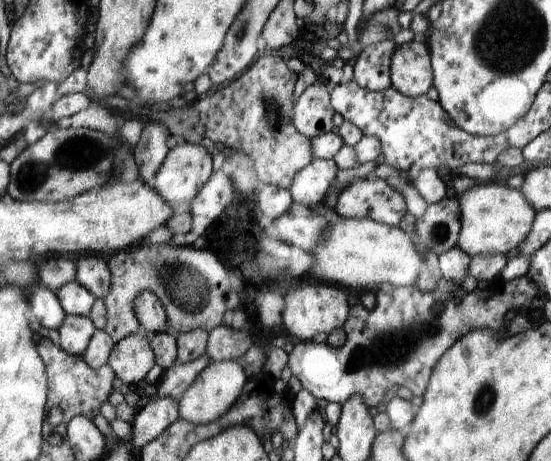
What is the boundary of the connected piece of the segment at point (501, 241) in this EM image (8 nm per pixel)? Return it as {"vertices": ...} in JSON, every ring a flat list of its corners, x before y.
{"vertices":[[485,181,484,185,476,184,457,195,457,198,462,212,462,225,456,246,470,258,480,254,506,256,512,249,519,247,534,225,535,208,528,203,523,192,505,187,504,183]]}

